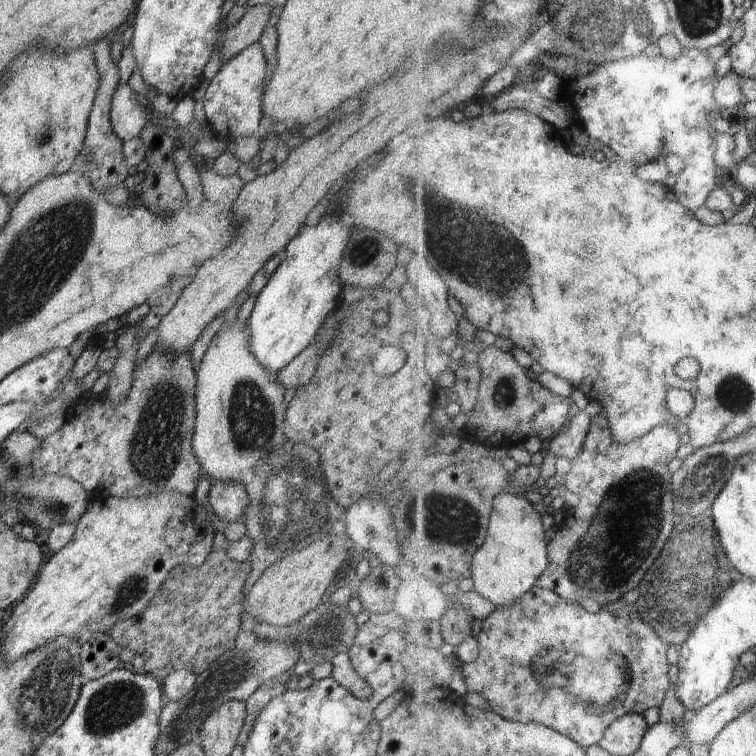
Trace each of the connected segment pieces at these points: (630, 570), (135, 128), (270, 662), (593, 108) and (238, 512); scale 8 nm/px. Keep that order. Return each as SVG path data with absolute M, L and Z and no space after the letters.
M606 414L593 418L583 452L572 462L573 469L567 475L566 486L578 495L580 503L570 511L562 530L557 529L556 537L549 544L551 564L537 586L554 590L566 601L578 605L584 605L594 596L597 602L606 606L642 584L677 526L674 475L670 472L670 462L678 456L680 437L672 426L668 428L666 424L631 444L621 444L616 442Z
M120 81L114 90L109 119L114 134L124 143L139 138L153 116L148 114L141 97L128 82Z
M258 640L256 645L246 653L234 648L220 656L205 672L196 676L194 689L179 702L165 700L158 729L159 736L155 745L156 754L170 755L181 746L196 740L205 718L216 711L222 704L231 701L245 702L251 698L268 680L282 675L294 667L300 659L297 649L283 640L264 642Z
M684 48L684 52L676 60L670 60L664 54L650 58L644 52L632 59L622 59L602 65L597 71L582 80L576 78L578 90L576 92L570 90L568 94L572 96L565 95L565 100L576 108L579 127L586 135L596 140L597 143L607 144L626 161L654 161L658 156L671 154L683 157L686 164L678 176L675 193L682 204L698 211L707 204L712 193L718 188L716 154L720 146L718 144L720 132L710 124L710 118L713 116L722 118L719 111L722 106L716 98L716 90L721 79L716 76L716 72L718 72L718 64L710 58L707 50L700 48Z
M213 480L211 483L209 503L214 516L229 525L242 521L250 502L242 483L228 480Z

